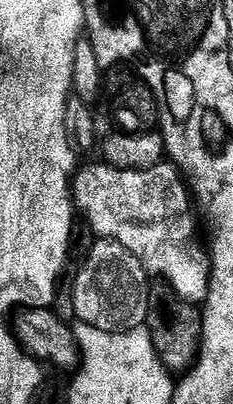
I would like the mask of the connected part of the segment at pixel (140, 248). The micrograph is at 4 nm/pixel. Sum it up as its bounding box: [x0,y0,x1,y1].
[72,162,210,306]

